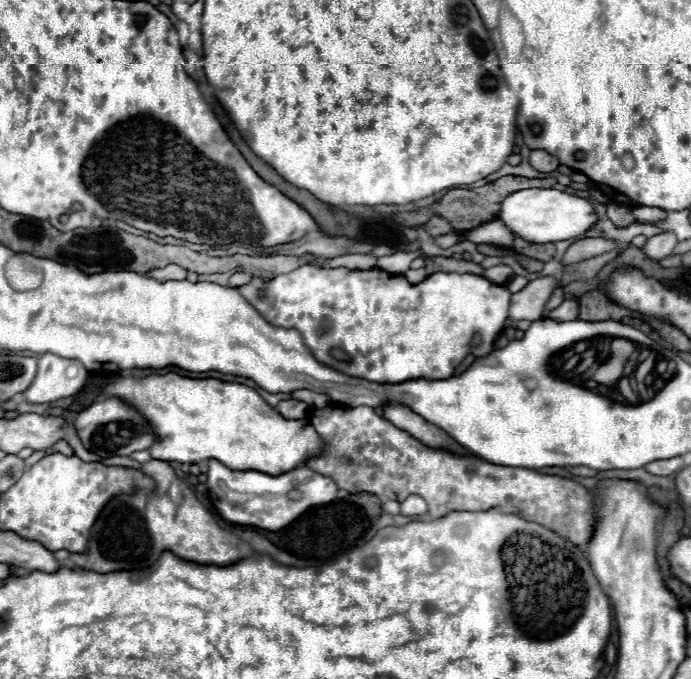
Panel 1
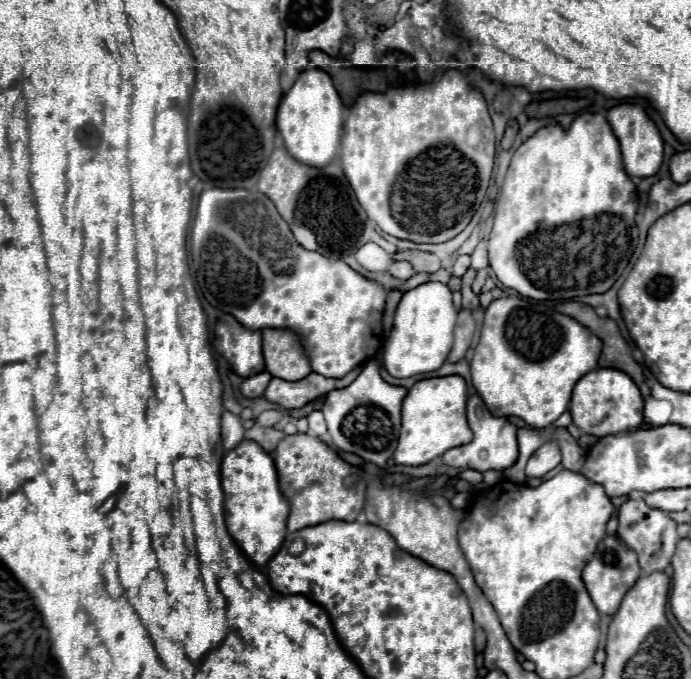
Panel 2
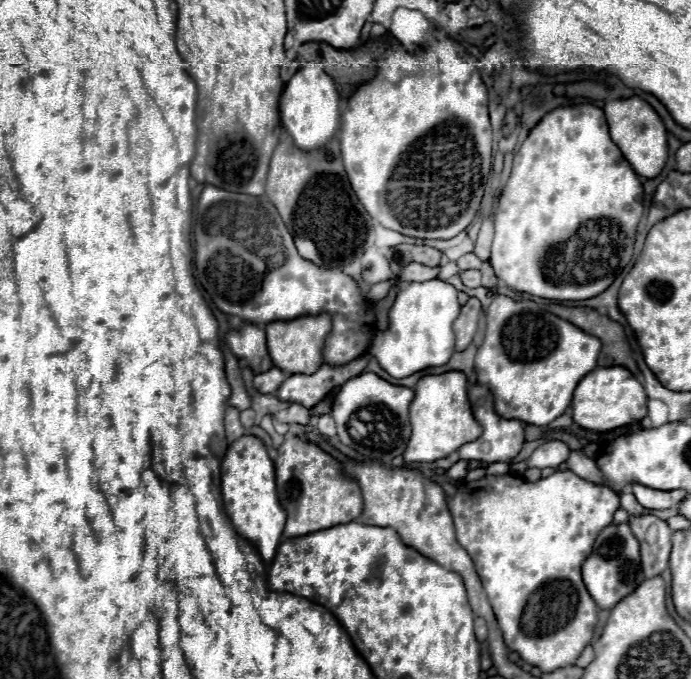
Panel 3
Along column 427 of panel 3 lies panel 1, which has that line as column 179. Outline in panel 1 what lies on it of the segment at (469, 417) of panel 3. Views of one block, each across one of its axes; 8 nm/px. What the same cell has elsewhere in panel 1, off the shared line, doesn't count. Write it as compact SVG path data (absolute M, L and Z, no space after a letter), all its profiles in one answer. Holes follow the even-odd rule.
M170 372L166 376L148 376L142 380L118 376L104 386L104 394L126 400L150 420L154 432L160 436L160 444L154 444L150 448L154 460L196 464L198 460L214 458L232 470L256 470L278 476L280 472L290 472L292 468L298 468L312 456L320 456L320 452L324 450L324 440L320 440L318 432L306 420L286 420L284 416L280 416L280 412L268 406L254 388L248 388L244 384L230 384L216 378L192 380Z

